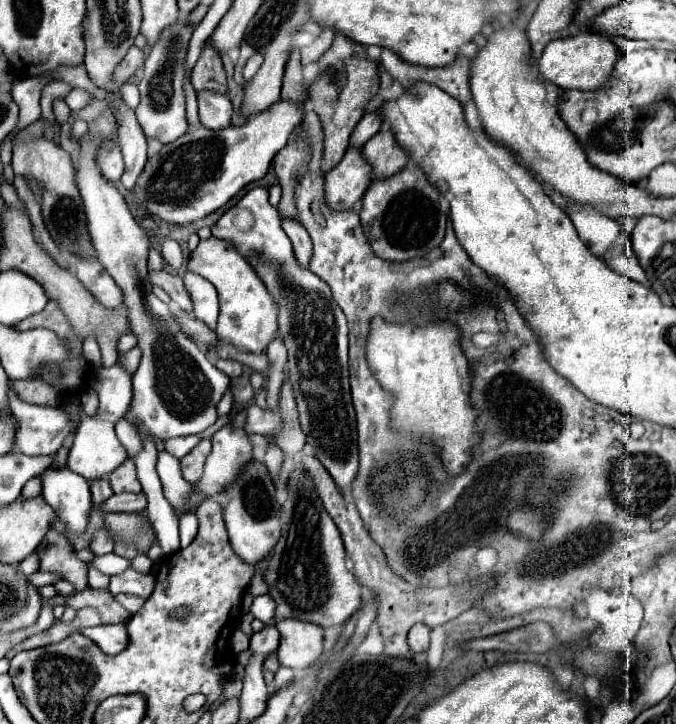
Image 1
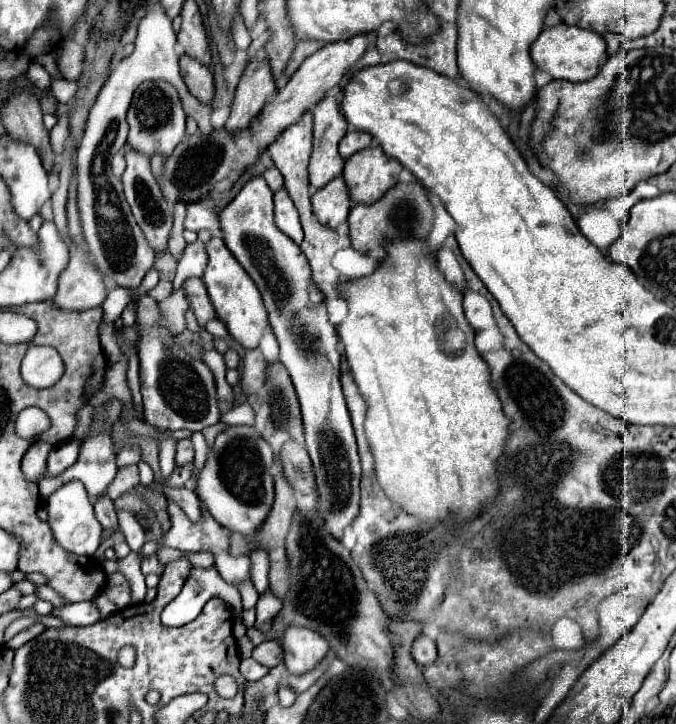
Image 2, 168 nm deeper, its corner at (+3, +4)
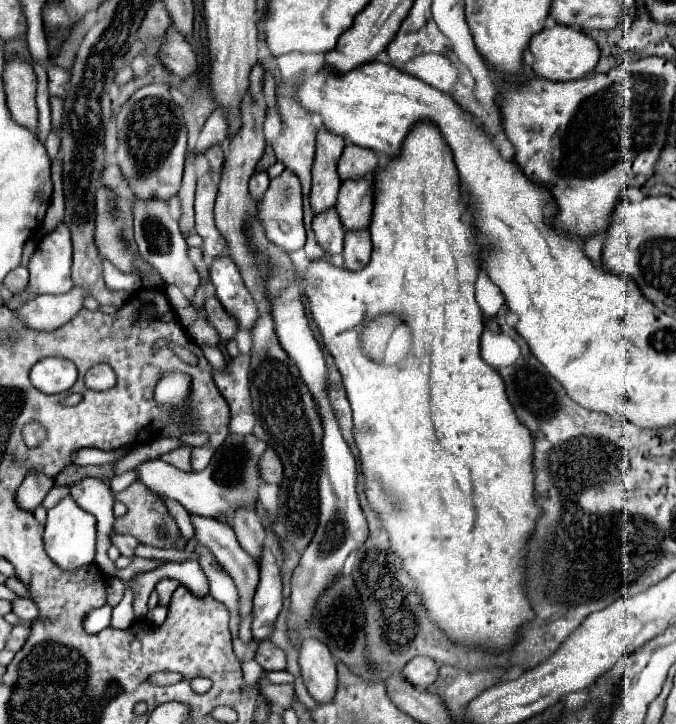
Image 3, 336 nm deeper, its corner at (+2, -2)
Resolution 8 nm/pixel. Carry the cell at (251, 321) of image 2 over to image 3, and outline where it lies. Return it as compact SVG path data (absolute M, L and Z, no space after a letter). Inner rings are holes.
M229 256L215 258L211 262L209 274L215 286L215 296L225 306L225 310L239 320L239 328L253 328L255 320L259 318L259 310L245 288L235 262Z

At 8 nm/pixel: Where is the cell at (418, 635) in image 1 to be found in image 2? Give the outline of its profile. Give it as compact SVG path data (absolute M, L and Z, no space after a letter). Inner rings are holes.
M420 634L412 644L412 658L422 666L432 664L436 660L436 642L426 634Z

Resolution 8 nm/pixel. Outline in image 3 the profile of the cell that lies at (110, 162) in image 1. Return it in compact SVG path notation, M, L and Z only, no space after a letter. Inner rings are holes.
M109 164L109 166L103 170L103 174L101 174L101 184L107 186L109 190L115 190L121 182L123 182L123 174L121 174L119 166L117 166L117 164Z

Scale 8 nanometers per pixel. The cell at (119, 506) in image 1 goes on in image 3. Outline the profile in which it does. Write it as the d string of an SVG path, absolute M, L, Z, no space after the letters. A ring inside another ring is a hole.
M199 446L199 448L193 448L193 456L191 456L191 464L193 464L193 470L199 472L203 468L207 468L207 464L211 462L215 450L213 448L207 448L207 446Z

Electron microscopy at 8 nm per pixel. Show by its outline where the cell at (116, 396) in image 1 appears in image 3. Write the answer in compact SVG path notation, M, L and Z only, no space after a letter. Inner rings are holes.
M85 478L71 486L71 496L83 508L85 512L91 512L97 518L97 554L95 564L107 572L115 572L115 564L109 560L107 550L111 546L111 534L113 534L113 492L109 484L101 478Z

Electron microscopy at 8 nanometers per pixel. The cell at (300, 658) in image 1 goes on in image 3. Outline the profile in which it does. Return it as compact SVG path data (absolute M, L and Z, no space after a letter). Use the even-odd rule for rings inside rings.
M305 638L299 648L299 666L311 698L319 704L331 702L337 690L337 668L329 648L315 638Z

